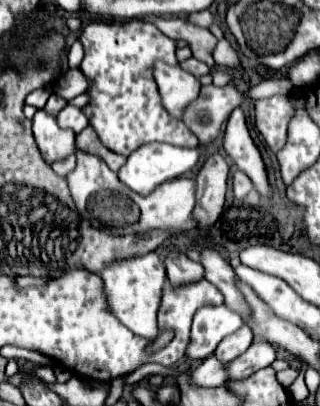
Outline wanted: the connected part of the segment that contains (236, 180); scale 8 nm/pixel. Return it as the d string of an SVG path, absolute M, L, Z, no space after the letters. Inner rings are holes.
M236 171L234 177L232 177L232 187L234 187L234 197L236 197L236 199L244 199L244 197L252 191L254 185L252 185L252 181L248 179L246 173Z

